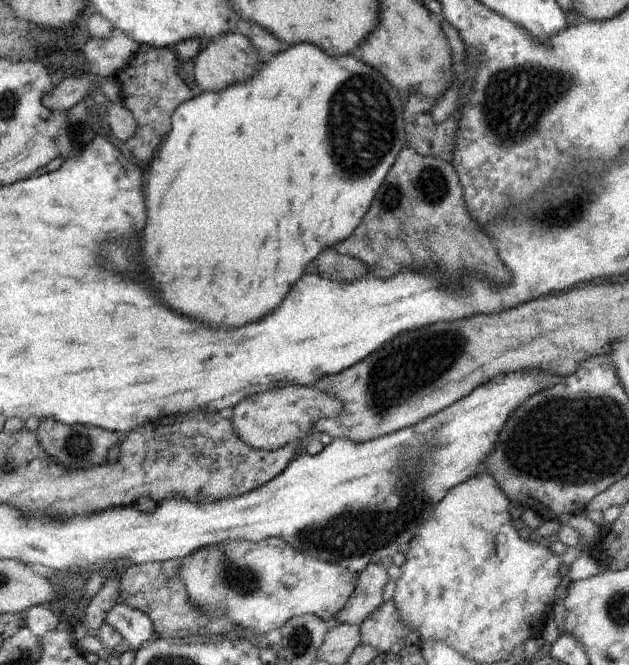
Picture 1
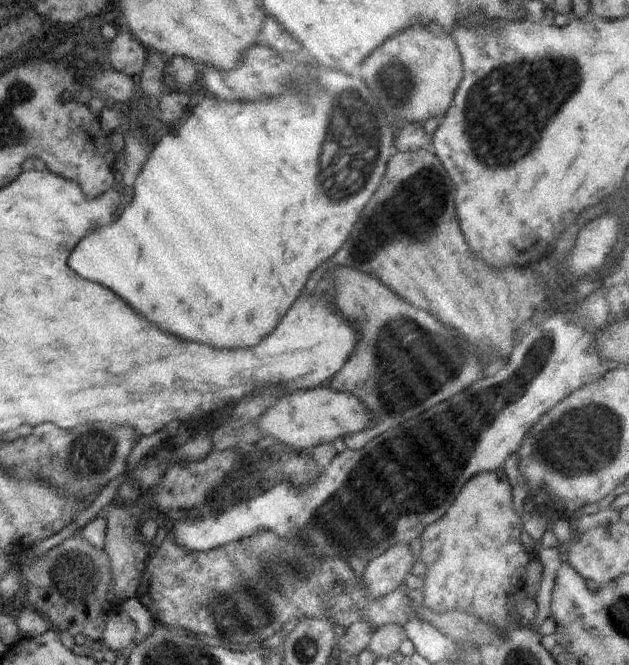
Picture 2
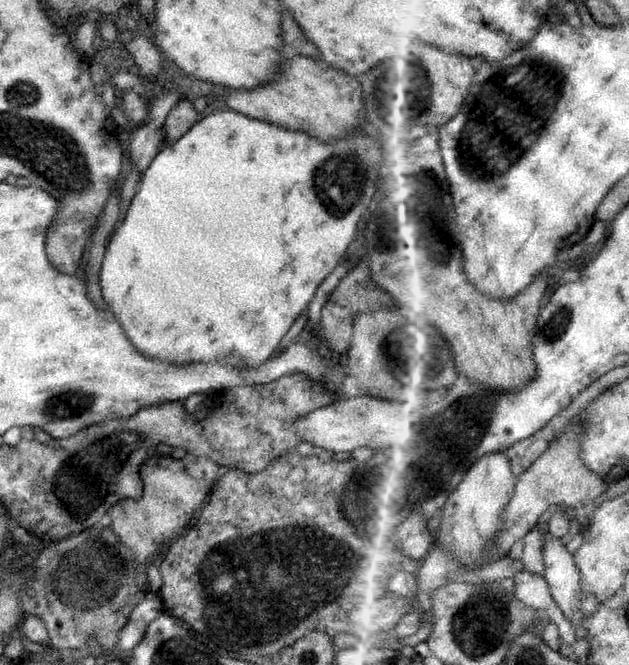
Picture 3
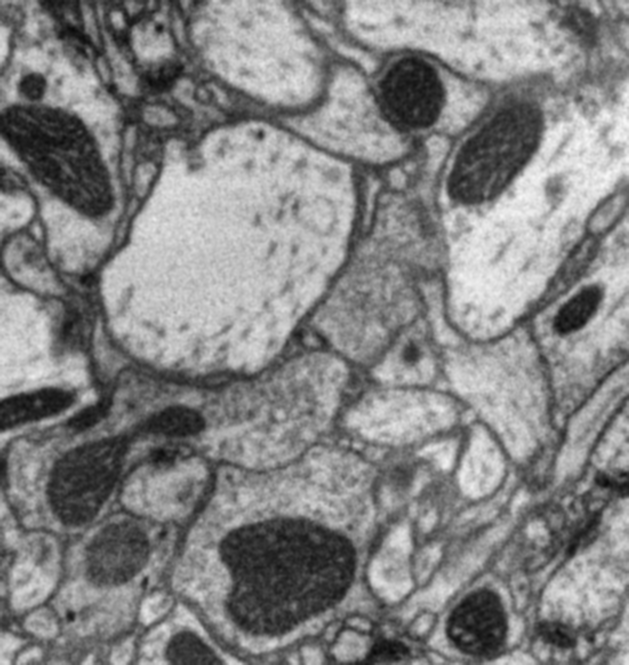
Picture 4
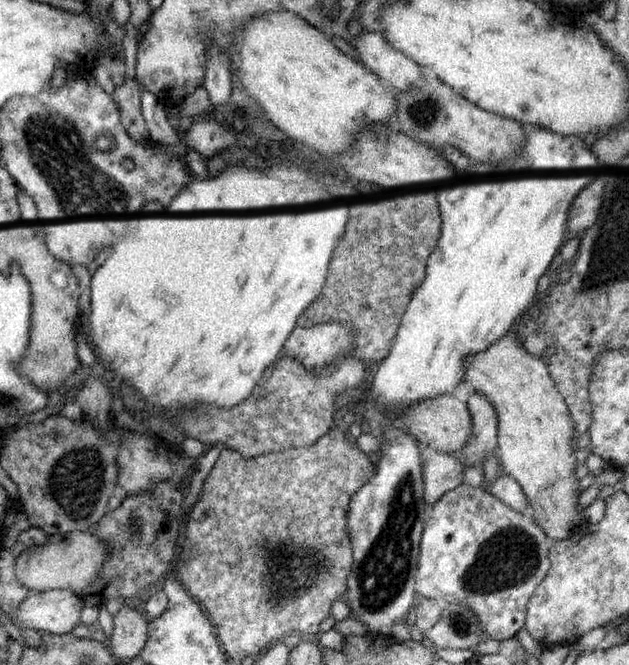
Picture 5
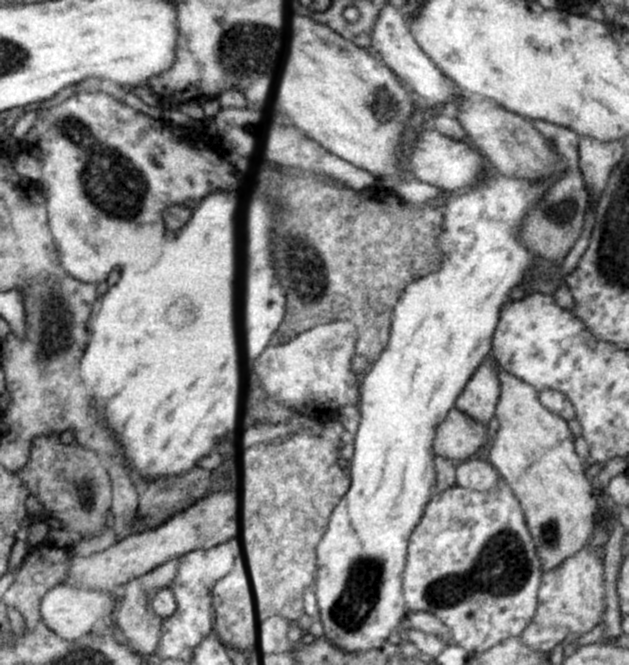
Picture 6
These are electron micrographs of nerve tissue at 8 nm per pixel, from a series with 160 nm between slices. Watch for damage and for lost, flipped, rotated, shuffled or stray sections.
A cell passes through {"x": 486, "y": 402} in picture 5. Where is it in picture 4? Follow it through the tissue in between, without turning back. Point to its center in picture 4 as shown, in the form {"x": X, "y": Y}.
{"x": 482, "y": 466}

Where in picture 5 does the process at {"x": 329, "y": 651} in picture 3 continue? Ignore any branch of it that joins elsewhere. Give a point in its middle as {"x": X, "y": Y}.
{"x": 305, "y": 663}

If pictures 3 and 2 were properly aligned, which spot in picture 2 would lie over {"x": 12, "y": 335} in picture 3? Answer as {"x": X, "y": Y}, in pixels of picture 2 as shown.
{"x": 12, "y": 329}

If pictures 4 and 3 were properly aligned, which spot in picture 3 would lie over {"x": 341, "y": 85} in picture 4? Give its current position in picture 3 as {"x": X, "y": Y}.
{"x": 341, "y": 91}

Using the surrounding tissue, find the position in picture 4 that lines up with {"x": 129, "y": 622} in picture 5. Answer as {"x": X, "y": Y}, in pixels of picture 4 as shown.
{"x": 129, "y": 627}

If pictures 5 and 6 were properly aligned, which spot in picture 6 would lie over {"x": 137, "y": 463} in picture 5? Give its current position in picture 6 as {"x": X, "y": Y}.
{"x": 149, "y": 472}

